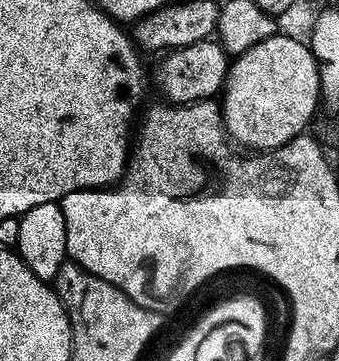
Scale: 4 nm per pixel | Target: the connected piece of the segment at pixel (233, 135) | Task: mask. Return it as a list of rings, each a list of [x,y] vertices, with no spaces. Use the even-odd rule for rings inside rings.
[[[274,34],[271,38],[267,38],[263,42],[259,42],[255,46],[251,46],[245,51],[242,56],[236,57],[230,63],[229,73],[225,75],[225,86],[219,96],[219,103],[221,106],[221,120],[225,123],[225,130],[228,139],[232,141],[234,145],[240,146],[245,150],[272,150],[275,148],[282,148],[287,142],[291,142],[296,136],[302,135],[306,131],[305,128],[313,120],[313,115],[319,111],[319,99],[321,96],[320,90],[320,70],[316,57],[313,56],[313,52],[310,45],[303,39],[296,40],[293,36],[281,36],[282,34]]]

